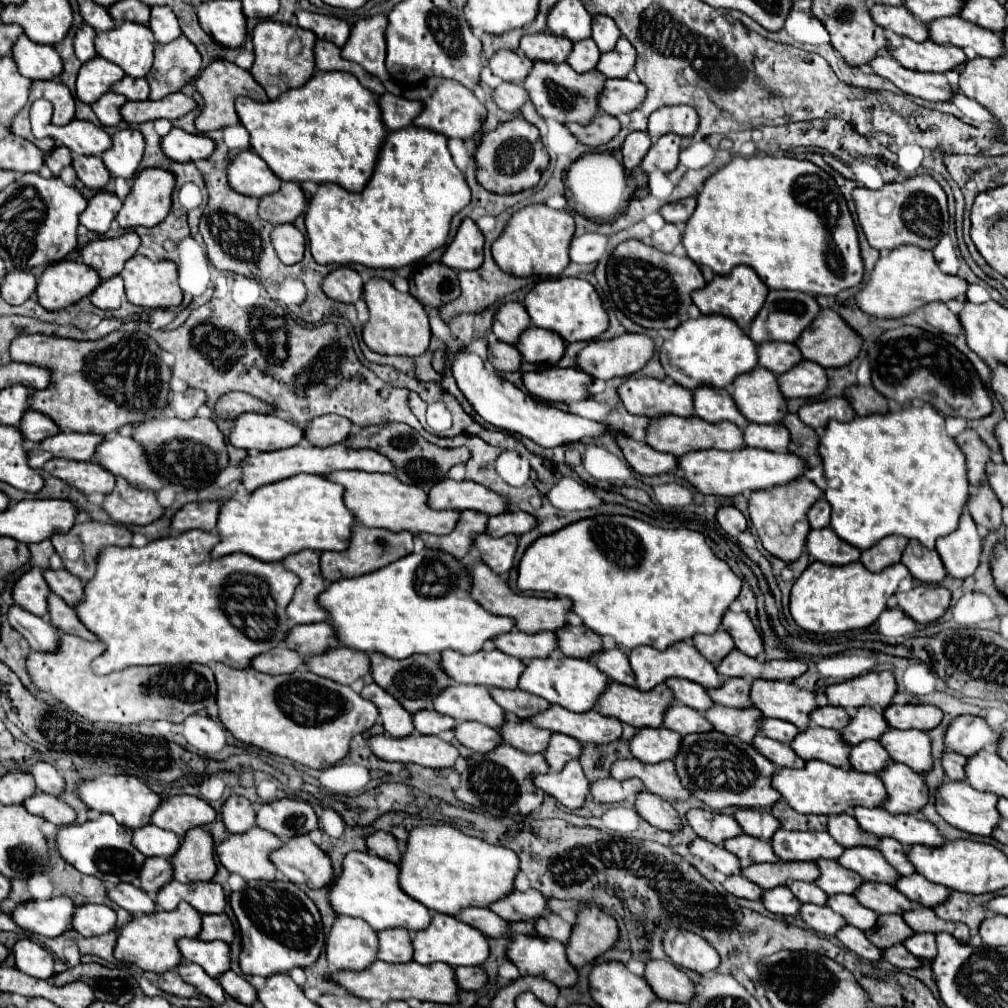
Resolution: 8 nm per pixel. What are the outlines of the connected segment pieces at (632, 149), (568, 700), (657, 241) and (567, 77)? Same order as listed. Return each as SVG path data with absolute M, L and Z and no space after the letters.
M646 132L628 134L624 144L622 144L622 156L624 156L622 164L624 164L624 168L634 170L642 162L642 158L648 152L650 146L652 146L652 142L650 142L650 136Z
M560 656L558 658L534 658L528 662L524 674L520 676L520 688L536 694L544 700L548 700L550 704L558 704L570 712L588 712L598 704L598 698L604 694L604 690L608 688L610 678L598 670L596 664L592 664L590 660L578 660L578 658L568 658L568 656Z
M664 224L662 230L652 234L652 246L660 252L672 252L676 244L680 244L682 232L676 224Z
M536 62L532 72L524 80L524 88L530 94L536 110L544 118L554 118L558 122L580 122L586 124L598 112L598 98L602 92L604 74L600 72L586 72L578 74L568 64L550 64L550 62Z

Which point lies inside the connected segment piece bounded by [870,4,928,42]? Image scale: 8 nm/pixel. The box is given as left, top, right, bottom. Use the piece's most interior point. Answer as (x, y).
(896, 18)

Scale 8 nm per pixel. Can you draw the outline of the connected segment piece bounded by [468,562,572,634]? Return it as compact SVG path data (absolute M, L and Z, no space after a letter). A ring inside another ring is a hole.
M478 562L478 564L472 564L468 566L470 574L472 574L472 598L476 602L480 602L488 612L496 614L496 616L510 616L516 620L516 628L520 632L526 632L526 634L538 634L538 632L544 632L544 630L560 630L562 626L566 626L566 614L572 610L572 604L568 598L530 598L530 596L520 596L516 594L508 582L494 574L484 562Z

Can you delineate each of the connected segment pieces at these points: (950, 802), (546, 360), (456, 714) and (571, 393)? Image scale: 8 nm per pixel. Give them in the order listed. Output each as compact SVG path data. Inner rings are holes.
M946 782L938 788L936 794L936 810L938 814L954 828L964 830L968 834L976 834L976 836L992 836L994 828L1000 822L1000 814L996 810L996 802L998 796L996 794L986 794L986 792L978 792L974 790L968 782Z
M538 326L526 328L524 334L518 336L514 346L518 348L518 352L526 362L544 366L554 366L562 358L562 352L566 348L564 340L558 334L542 330Z
M454 684L434 698L434 710L456 720L478 720L498 730L506 724L506 712L484 686Z
M542 368L524 372L522 382L532 396L550 402L578 402L588 398L592 378L576 368Z

